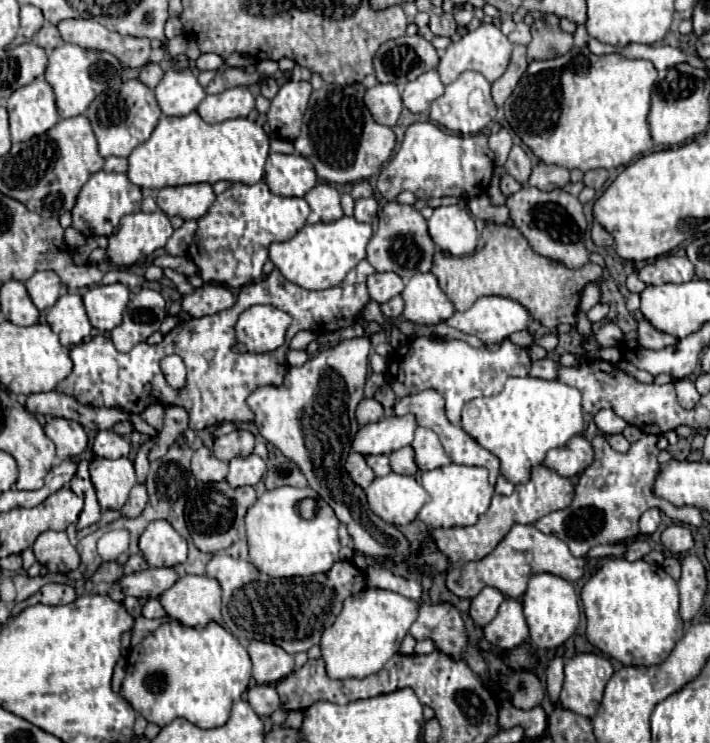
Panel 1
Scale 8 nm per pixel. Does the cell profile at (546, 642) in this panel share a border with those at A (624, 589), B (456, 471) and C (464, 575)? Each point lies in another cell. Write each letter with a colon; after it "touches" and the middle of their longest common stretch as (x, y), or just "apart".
A: touches (580, 606)
B: apart
C: touches (545, 572)

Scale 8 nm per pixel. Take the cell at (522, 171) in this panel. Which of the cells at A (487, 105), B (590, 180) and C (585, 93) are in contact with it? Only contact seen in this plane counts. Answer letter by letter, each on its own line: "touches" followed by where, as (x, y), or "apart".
A: apart
B: apart
C: touches (524, 147)

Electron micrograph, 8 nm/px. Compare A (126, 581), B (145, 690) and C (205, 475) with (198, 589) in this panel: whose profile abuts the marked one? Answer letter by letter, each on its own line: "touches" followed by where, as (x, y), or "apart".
A: touches (168, 588)
B: touches (194, 627)
C: apart

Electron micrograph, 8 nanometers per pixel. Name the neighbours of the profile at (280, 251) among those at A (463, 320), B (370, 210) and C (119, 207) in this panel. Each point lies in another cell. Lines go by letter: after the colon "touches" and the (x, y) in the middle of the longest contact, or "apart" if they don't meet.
A: apart
B: touches (361, 221)
C: apart

